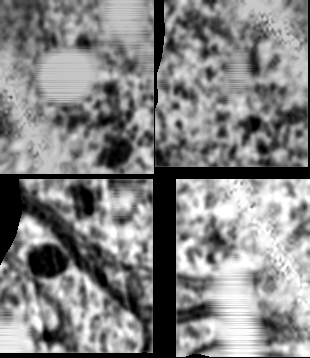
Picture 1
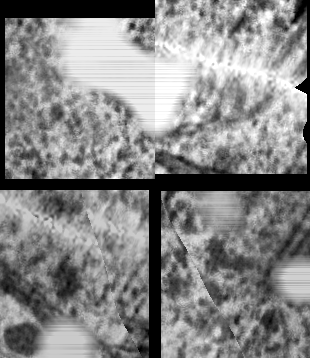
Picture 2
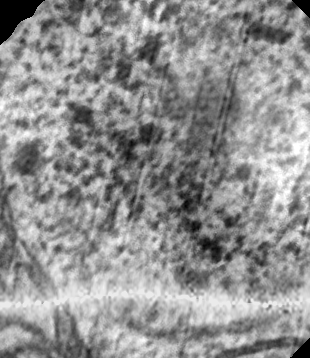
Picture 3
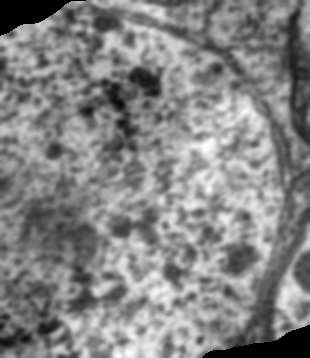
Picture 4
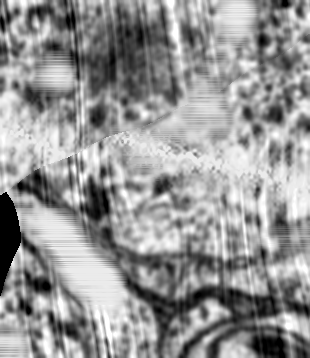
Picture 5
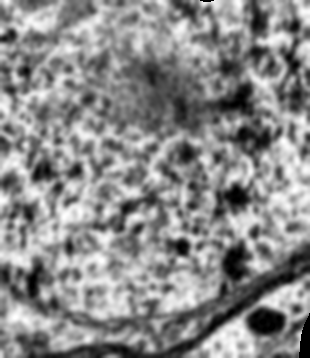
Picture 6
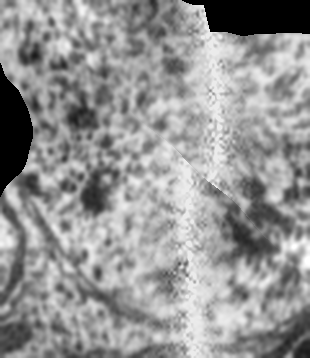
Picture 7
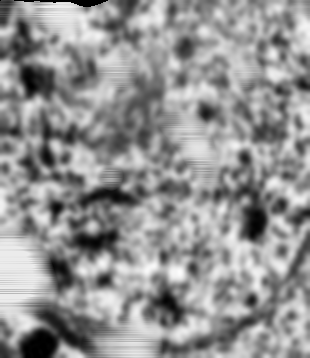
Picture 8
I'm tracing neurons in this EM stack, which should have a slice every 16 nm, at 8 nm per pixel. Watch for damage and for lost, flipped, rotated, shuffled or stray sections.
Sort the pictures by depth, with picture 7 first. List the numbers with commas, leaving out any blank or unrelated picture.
7, 8, 1, 4, 3, 2, 6, 5

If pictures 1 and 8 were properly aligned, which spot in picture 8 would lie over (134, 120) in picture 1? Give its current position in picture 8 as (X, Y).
(267, 188)

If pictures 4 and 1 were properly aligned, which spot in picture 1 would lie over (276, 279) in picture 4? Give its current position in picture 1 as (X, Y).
(51, 225)

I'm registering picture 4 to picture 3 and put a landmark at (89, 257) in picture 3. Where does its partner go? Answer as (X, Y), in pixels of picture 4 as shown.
(228, 143)

